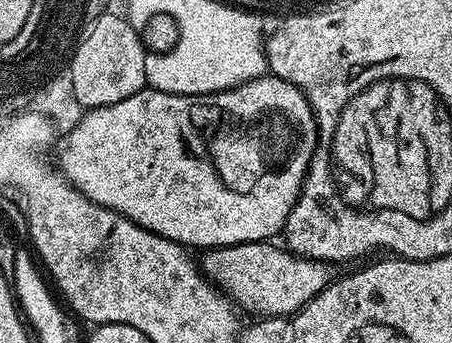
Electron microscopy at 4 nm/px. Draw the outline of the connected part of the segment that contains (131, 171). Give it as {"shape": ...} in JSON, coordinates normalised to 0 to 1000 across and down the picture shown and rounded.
{"shape":[[[580,222],[542,239],[533,251],[522,251],[509,262],[487,262],[473,274],[381,274],[378,268],[361,268],[358,262],[341,262],[323,257],[299,280],[281,280],[281,292],[263,292],[263,303],[246,303],[243,309],[210,309],[190,318],[177,335],[173,356],[157,373],[153,391],[144,394],[133,417],[135,472],[131,461],[131,493],[142,507],[144,522],[175,560],[184,560],[184,571],[192,571],[210,595],[219,595],[228,606],[246,606],[254,618],[263,618],[272,633],[288,636],[299,653],[308,653],[316,665],[325,665],[334,676],[343,676],[352,688],[361,688],[381,706],[398,706],[412,723],[429,723],[427,717],[445,717],[442,723],[469,723],[473,717],[518,717],[520,711],[538,711],[540,706],[582,706],[604,700],[628,673],[631,644],[639,636],[639,621],[648,615],[648,598],[657,589],[659,571],[666,566],[666,539],[677,531],[684,504],[684,481],[692,472],[692,423],[704,423],[706,382],[701,376],[701,350],[692,338],[692,318],[684,312],[684,294],[675,286],[675,274],[657,254],[650,239],[637,239],[624,227],[606,227],[602,222]]]}

